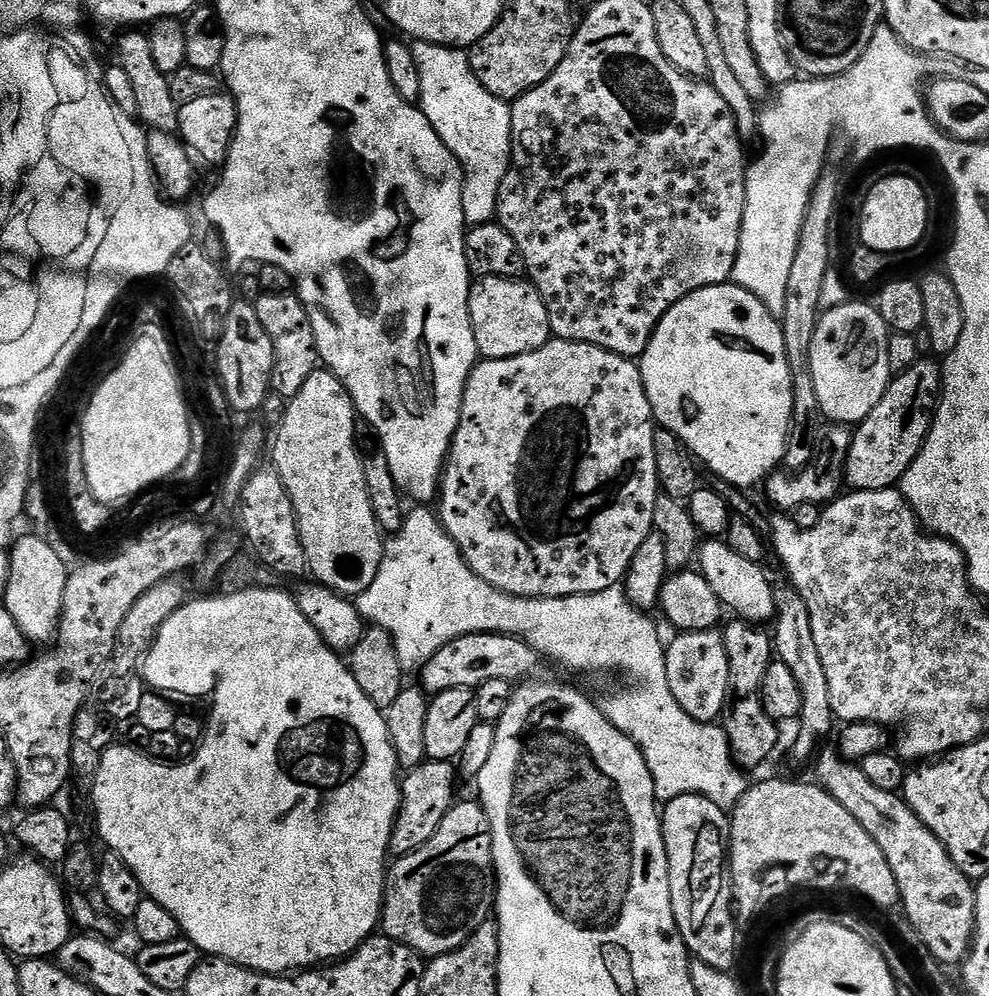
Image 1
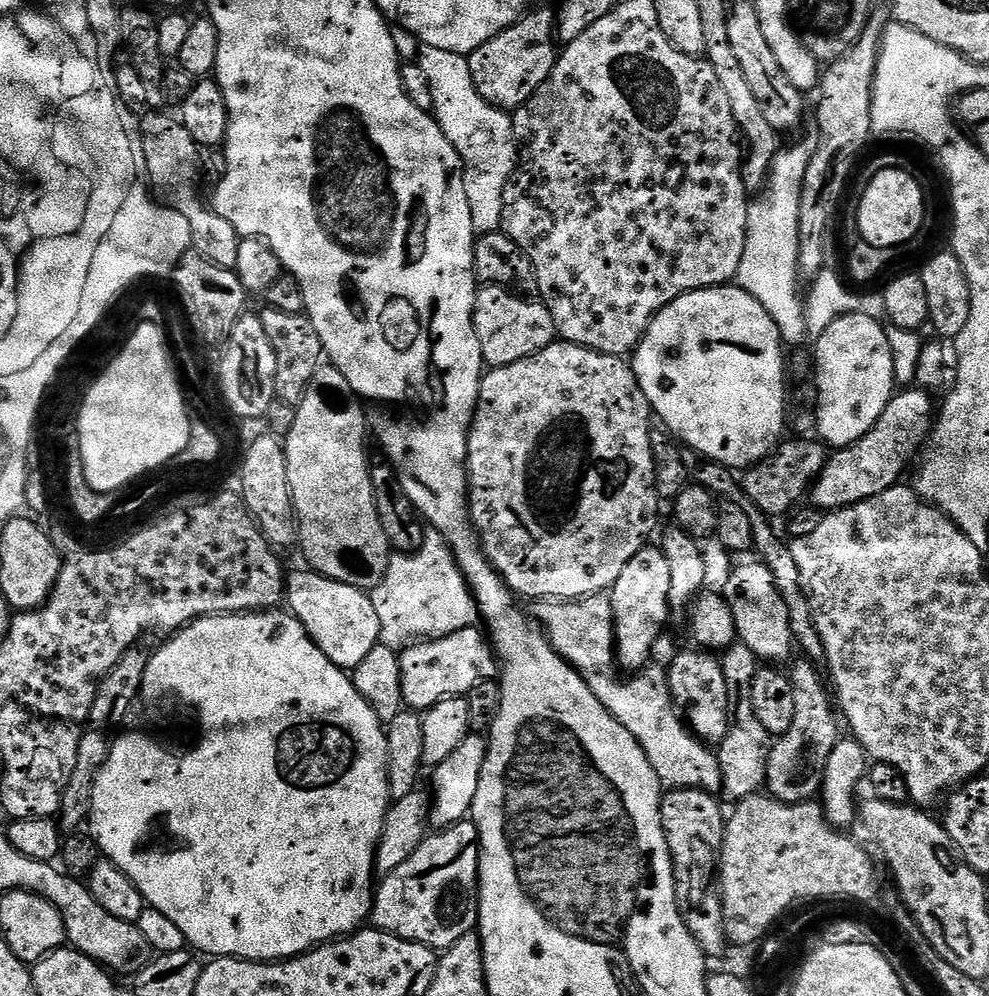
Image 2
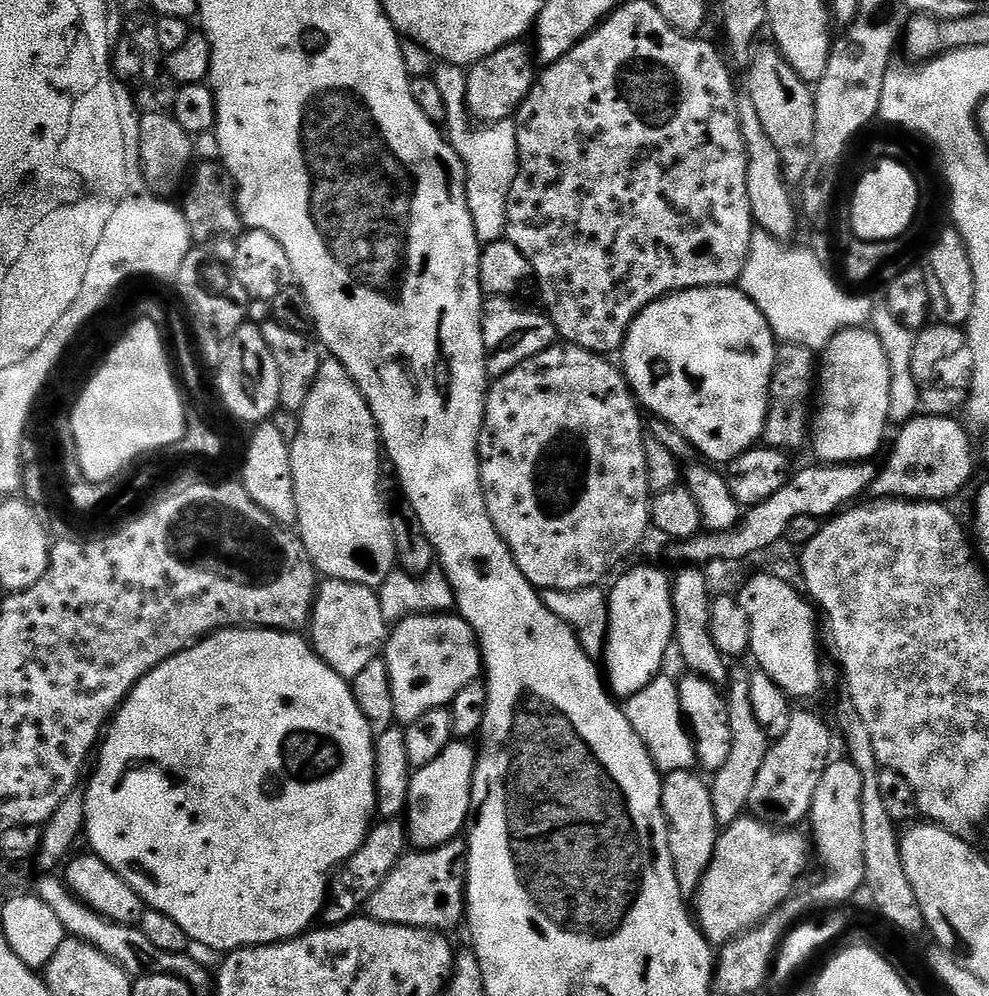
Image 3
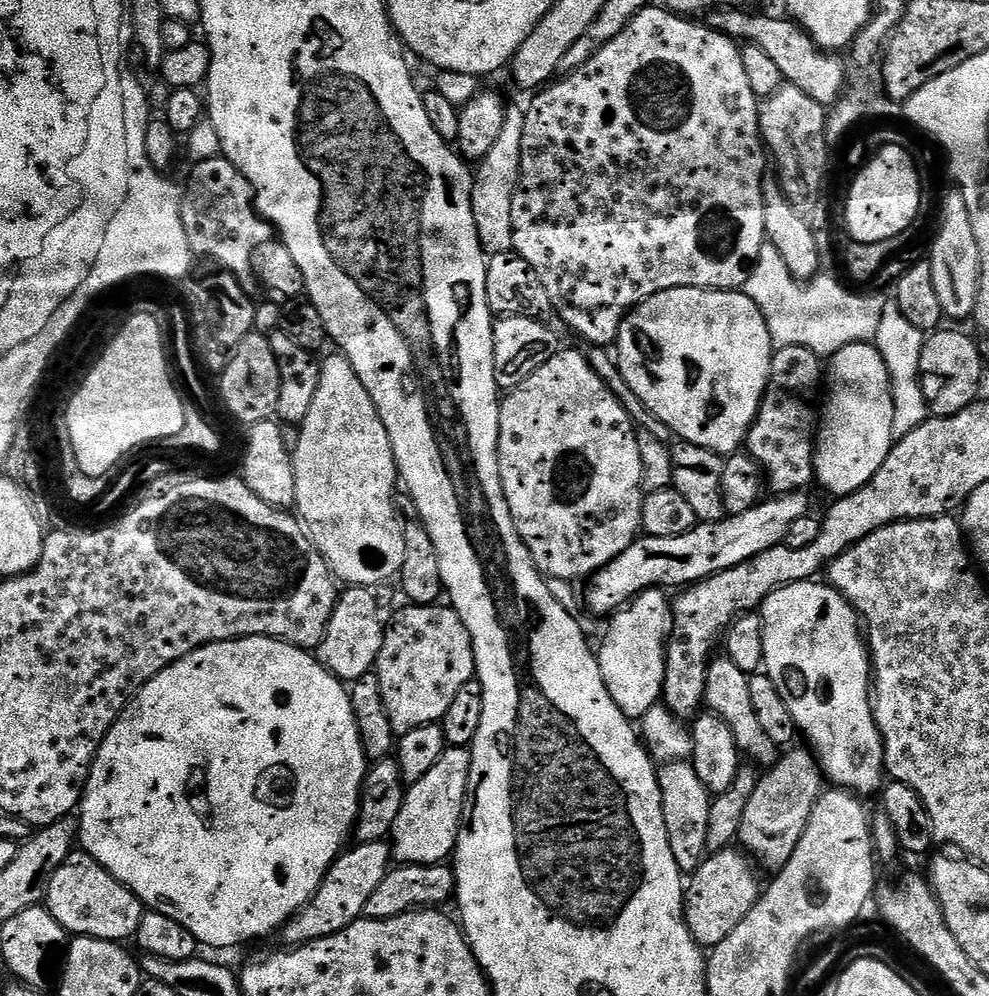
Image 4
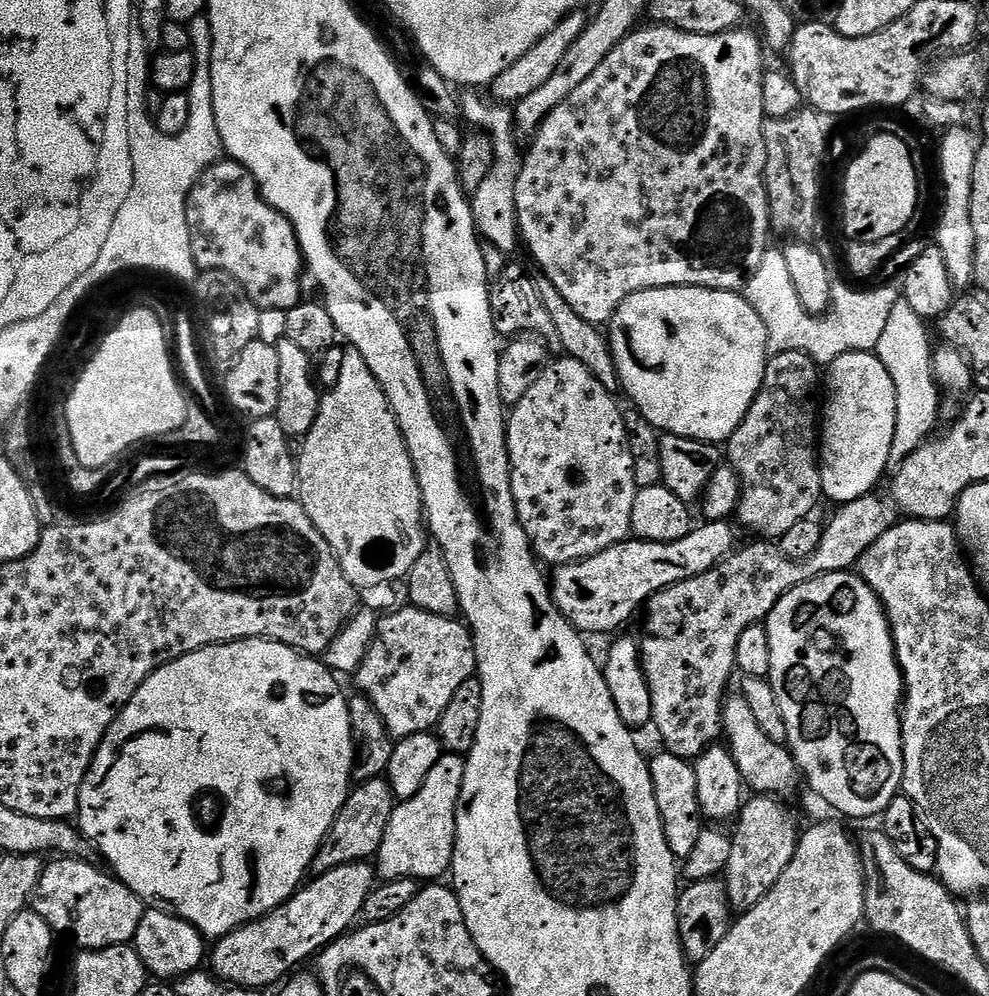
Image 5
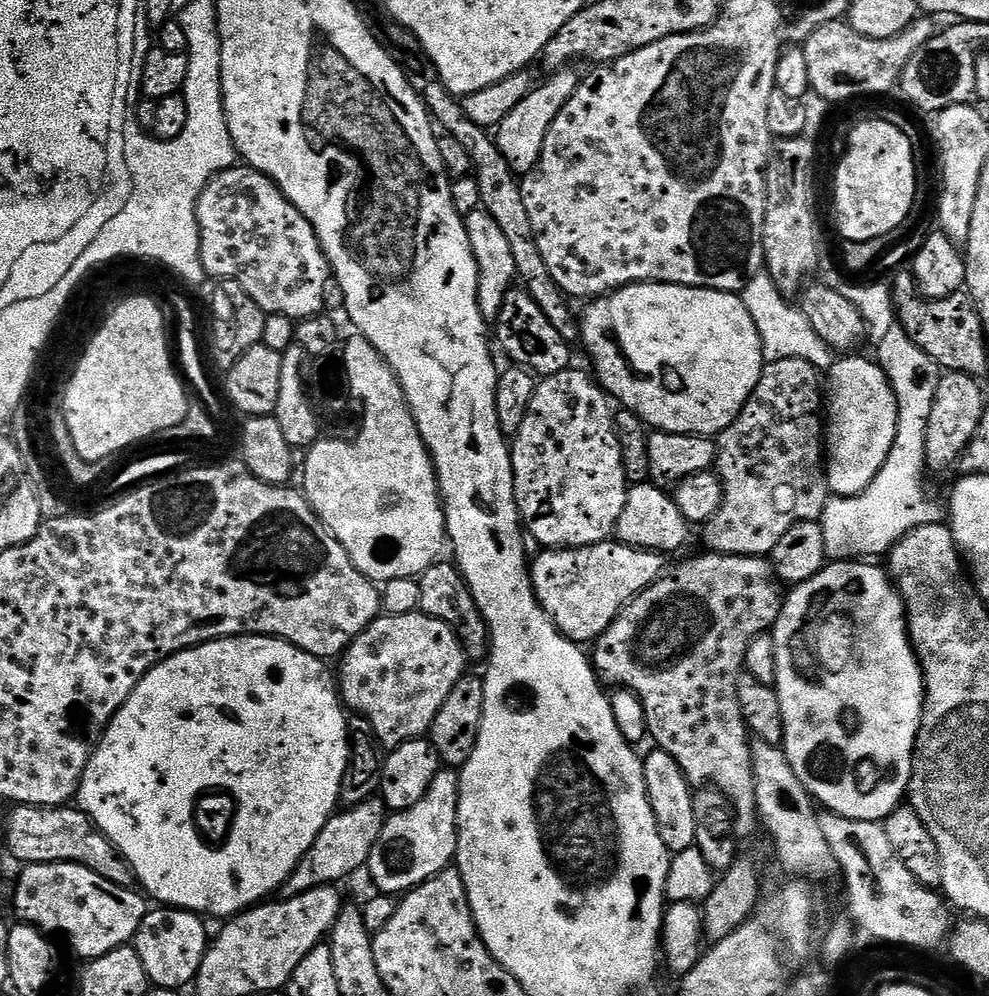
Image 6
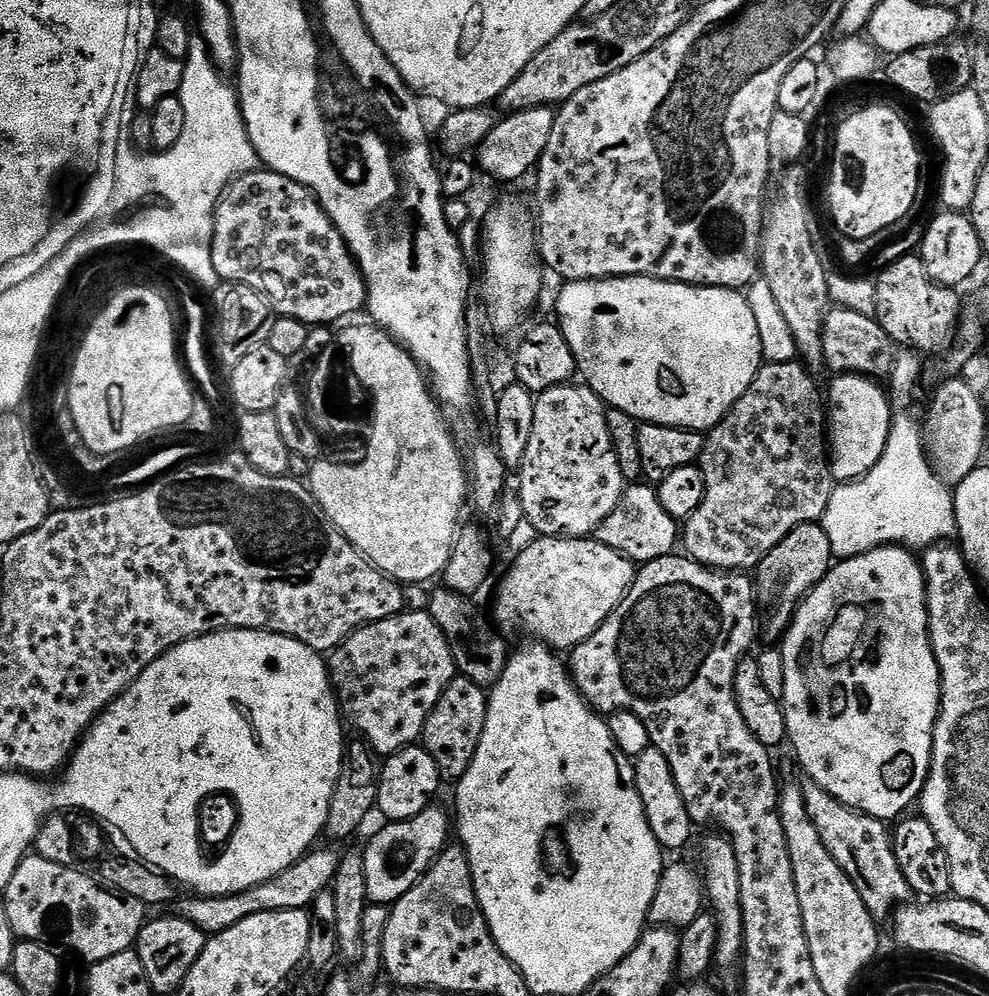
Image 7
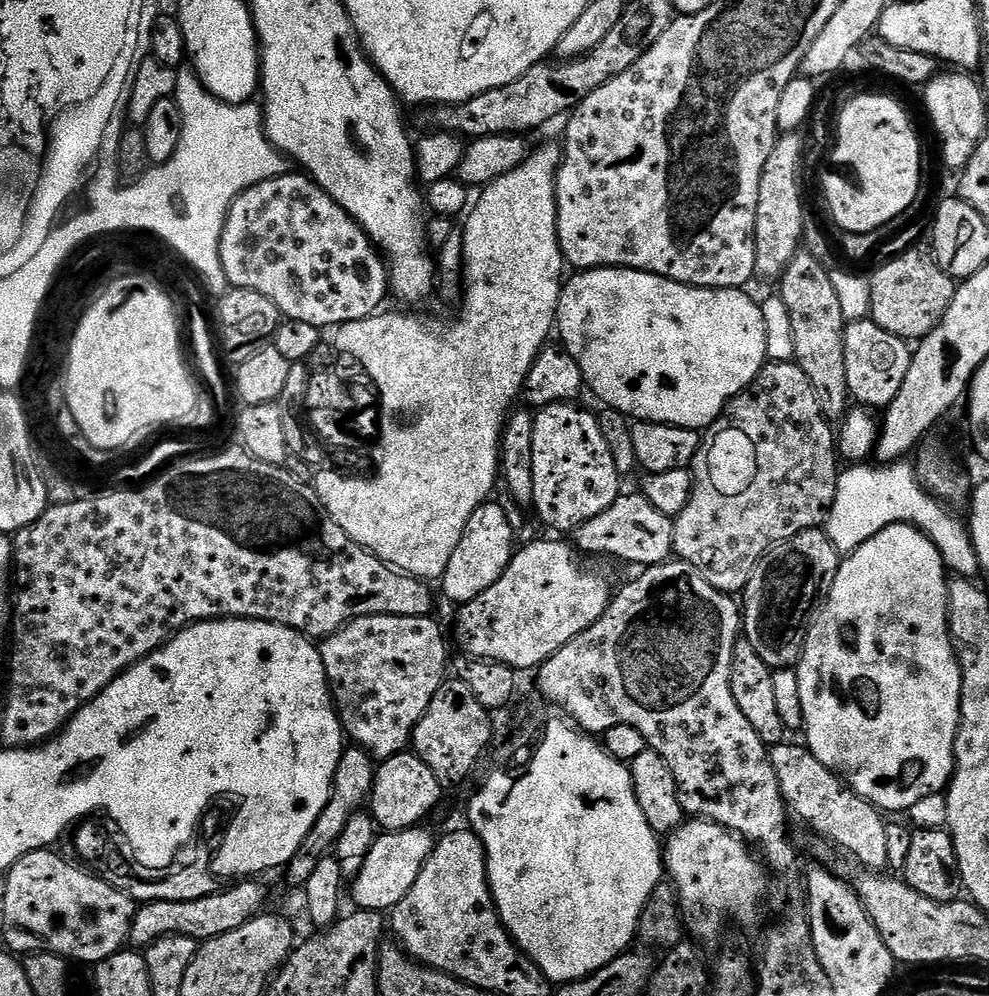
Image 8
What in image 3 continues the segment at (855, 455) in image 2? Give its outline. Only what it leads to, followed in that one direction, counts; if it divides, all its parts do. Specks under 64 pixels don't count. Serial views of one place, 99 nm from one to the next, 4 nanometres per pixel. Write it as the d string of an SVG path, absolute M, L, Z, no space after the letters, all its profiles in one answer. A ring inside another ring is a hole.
M861 462L858 464L820 464L816 468L804 468L795 471L788 481L788 484L774 494L774 498L768 498L758 506L747 509L746 515L736 525L734 530L729 532L704 532L701 535L681 540L671 545L668 556L672 560L681 560L679 563L684 566L705 566L716 559L739 560L748 562L752 554L758 551L765 551L768 546L773 546L774 542L785 539L790 530L790 522L794 518L818 518L823 521L825 518L831 518L855 505L856 500L863 492L867 493L871 489L872 483L876 480L878 471L877 465L872 462Z

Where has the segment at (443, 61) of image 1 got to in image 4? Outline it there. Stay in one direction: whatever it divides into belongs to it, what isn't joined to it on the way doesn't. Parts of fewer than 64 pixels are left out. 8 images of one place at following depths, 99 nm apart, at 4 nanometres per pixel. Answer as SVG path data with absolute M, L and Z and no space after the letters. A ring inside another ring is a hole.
M514 106L508 108L508 117L502 126L502 134L498 142L494 142L494 150L485 160L479 161L472 182L472 209L474 210L474 226L478 226L480 245L488 256L512 251L514 246L514 222L510 219L510 210L514 207L514 190L520 177L522 162L522 126L524 112Z

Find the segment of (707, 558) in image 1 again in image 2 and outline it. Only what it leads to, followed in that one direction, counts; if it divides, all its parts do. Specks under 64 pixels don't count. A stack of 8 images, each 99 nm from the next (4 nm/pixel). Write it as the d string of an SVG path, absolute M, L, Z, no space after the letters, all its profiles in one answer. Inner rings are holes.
M737 563L722 595L730 606L730 614L734 614L734 626L739 643L750 646L756 657L764 662L780 662L776 660L784 659L787 661L793 655L791 652L794 652L794 639L790 614L782 595L776 589L770 570L764 563Z

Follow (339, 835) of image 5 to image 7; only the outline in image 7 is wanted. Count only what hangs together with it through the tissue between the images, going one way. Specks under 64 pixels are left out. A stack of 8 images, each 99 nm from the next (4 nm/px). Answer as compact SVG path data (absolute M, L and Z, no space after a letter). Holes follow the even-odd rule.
M320 848L309 851L298 862L294 862L282 874L274 874L266 882L258 886L250 886L250 890L242 890L238 894L225 896L196 896L192 900L184 900L178 908L179 915L194 926L198 926L205 934L230 930L237 922L251 918L253 914L266 914L278 910L311 909L315 899L332 887L332 879L338 870L341 853L332 848Z

